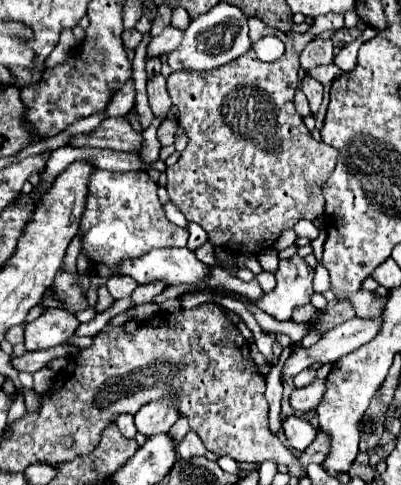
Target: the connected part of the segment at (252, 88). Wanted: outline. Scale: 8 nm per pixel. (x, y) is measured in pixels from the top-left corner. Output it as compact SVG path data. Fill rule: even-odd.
M252 16L252 18L250 18L250 40L260 40L262 36L276 36L276 38L280 38L280 40L286 44L284 56L278 58L278 60L274 60L274 62L260 62L260 60L256 58L254 50L248 50L244 56L240 56L240 58L232 60L230 64L220 66L220 68L216 68L216 70L212 70L212 72L202 72L202 74L198 74L198 72L182 72L182 70L180 70L180 72L170 74L170 78L168 78L168 94L170 94L172 102L178 106L178 110L180 110L178 124L186 130L186 134L188 134L188 138L190 138L188 146L186 146L184 152L180 154L180 160L178 160L174 166L170 166L170 168L166 170L166 174L168 174L168 186L166 186L168 196L170 196L170 200L174 202L174 206L186 216L188 222L196 222L196 224L200 224L200 226L206 230L210 244L214 244L216 248L224 248L224 250L228 250L228 252L232 252L232 254L252 254L252 256L256 256L256 252L264 252L266 248L272 248L274 242L278 240L278 236L282 234L282 230L294 228L294 224L296 224L298 220L302 220L302 218L314 220L316 216L322 216L322 214L324 214L322 184L326 182L326 178L328 178L330 172L334 170L334 166L336 166L336 156L338 156L338 152L336 152L334 148L326 146L324 142L316 142L316 140L310 136L308 128L306 128L304 122L302 122L302 116L294 110L294 92L296 92L298 82L300 82L300 78L298 78L300 60L298 60L298 58L300 58L300 52L304 50L304 46L314 38L314 34L310 34L310 32L306 32L306 34L280 32L280 30L268 28L260 18Z

